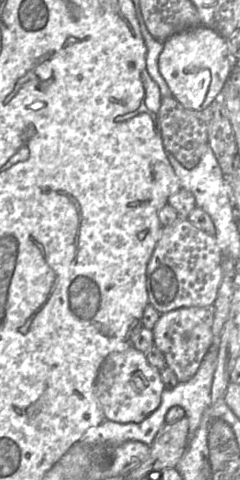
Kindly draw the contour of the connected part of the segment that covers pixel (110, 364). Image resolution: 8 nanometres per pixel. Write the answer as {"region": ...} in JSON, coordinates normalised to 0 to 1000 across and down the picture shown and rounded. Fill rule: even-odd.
{"region":[[[558,721],[508,733],[471,733],[429,752],[396,798],[404,835],[438,875],[492,881],[583,881],[671,840],[683,800],[671,775],[621,758],[604,735]]]}

